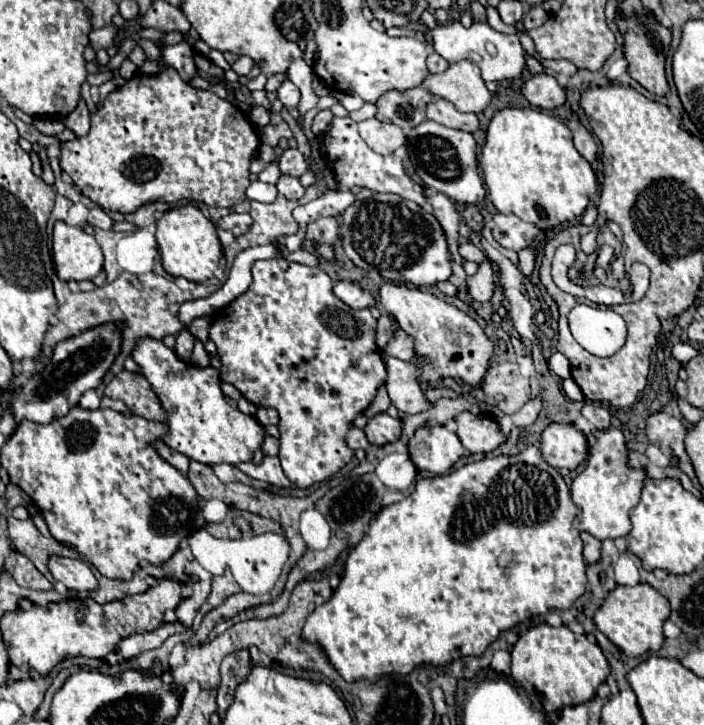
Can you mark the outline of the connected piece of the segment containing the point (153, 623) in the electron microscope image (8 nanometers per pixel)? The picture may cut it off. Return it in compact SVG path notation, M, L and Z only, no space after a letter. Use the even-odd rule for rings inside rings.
M163 578L157 586L149 588L143 594L129 596L121 602L111 604L111 612L107 612L107 606L103 610L101 604L85 598L83 602L79 598L71 598L65 602L49 604L45 608L35 606L33 610L17 610L7 612L1 620L1 632L3 642L9 652L11 662L21 670L35 670L41 676L49 674L55 664L59 664L63 658L71 656L87 656L87 658L105 658L109 652L117 650L119 640L131 634L151 632L163 624L163 616L167 610L177 608L181 602L181 588L179 582ZM81 606L87 610L83 620L77 616ZM111 618L111 620L107 620Z

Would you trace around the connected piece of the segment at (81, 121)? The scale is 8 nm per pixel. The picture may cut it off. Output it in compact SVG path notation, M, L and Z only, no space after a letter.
M85 100L79 102L79 106L63 120L65 128L73 130L77 136L87 136L89 132L89 110L85 106Z

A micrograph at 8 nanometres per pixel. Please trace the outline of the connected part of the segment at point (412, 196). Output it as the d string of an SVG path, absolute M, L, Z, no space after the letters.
M333 118L331 128L323 134L323 146L325 146L325 160L333 168L335 178L339 180L339 186L341 186L339 190L349 190L351 186L363 186L373 192L393 192L417 204L425 204L423 190L407 176L401 158L395 154L389 154L389 156L375 154L359 136L357 124L353 120Z

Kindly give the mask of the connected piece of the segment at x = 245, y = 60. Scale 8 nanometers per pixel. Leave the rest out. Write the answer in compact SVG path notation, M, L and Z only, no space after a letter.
M240 56L239 59L231 66L231 68L239 76L247 76L254 67L255 62L248 56Z

